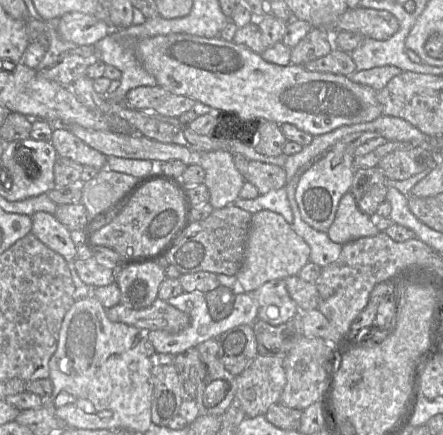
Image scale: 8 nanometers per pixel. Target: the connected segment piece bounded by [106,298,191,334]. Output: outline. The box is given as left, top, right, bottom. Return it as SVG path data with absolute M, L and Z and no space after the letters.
M157 298L149 307L133 310L121 303L106 309L106 315L112 322L121 322L140 329L143 332L162 330L171 334L179 333L190 325L190 316Z

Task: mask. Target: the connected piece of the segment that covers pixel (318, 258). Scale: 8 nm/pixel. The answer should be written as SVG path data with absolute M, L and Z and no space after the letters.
M319 158L312 159L300 167L290 182L286 184L285 188L293 213L292 227L294 231L309 245L311 250L310 261L323 268L338 259L343 245L333 242L327 233L318 231L308 225L302 219L295 199L296 188L301 176L312 166L312 164L317 159Z

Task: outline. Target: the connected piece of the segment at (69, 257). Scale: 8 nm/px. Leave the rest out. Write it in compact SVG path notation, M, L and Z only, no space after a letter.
M36 212L31 216L31 233L54 252L60 254L67 262L74 262L76 246L70 232L57 218L48 212Z

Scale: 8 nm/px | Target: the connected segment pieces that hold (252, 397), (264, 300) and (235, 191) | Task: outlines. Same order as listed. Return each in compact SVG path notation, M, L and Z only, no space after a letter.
M260 355L236 377L235 398L246 417L265 415L269 407L280 402L286 384L285 355Z
M285 279L266 282L249 293L257 303L257 318L272 326L278 326L301 312L290 297Z
M226 150L202 153L200 166L205 171L204 184L208 188L209 202L213 208L234 204L245 179L235 167L233 154Z

